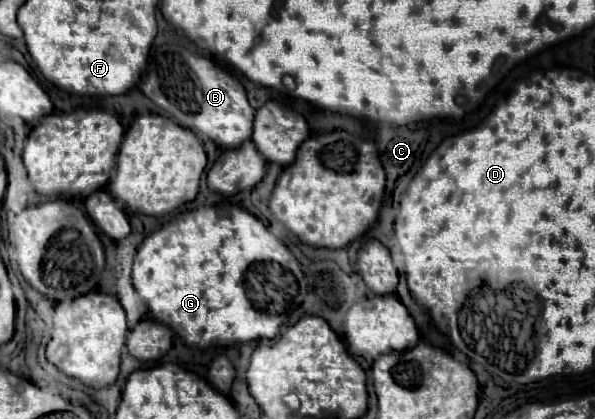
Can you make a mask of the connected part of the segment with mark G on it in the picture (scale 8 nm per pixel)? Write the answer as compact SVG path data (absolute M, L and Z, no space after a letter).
M207 205L195 211L182 213L155 233L147 235L137 249L131 277L135 291L147 303L153 317L171 327L187 345L205 347L215 344L224 347L232 345L232 341L253 341L261 337L273 339L283 323L279 315L269 315L269 313L285 313L283 305L279 307L269 305L269 297L257 293L255 287L253 287L253 299L247 299L245 295L243 275L247 273L245 269L255 261L277 261L281 267L289 269L295 275L299 285L305 285L305 275L301 273L301 267L293 257L293 253L281 241L277 241L255 215L251 215L243 207Z

